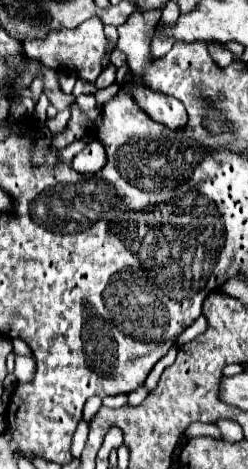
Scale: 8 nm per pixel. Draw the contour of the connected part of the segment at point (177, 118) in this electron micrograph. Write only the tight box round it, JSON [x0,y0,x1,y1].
[132,82,186,128]

